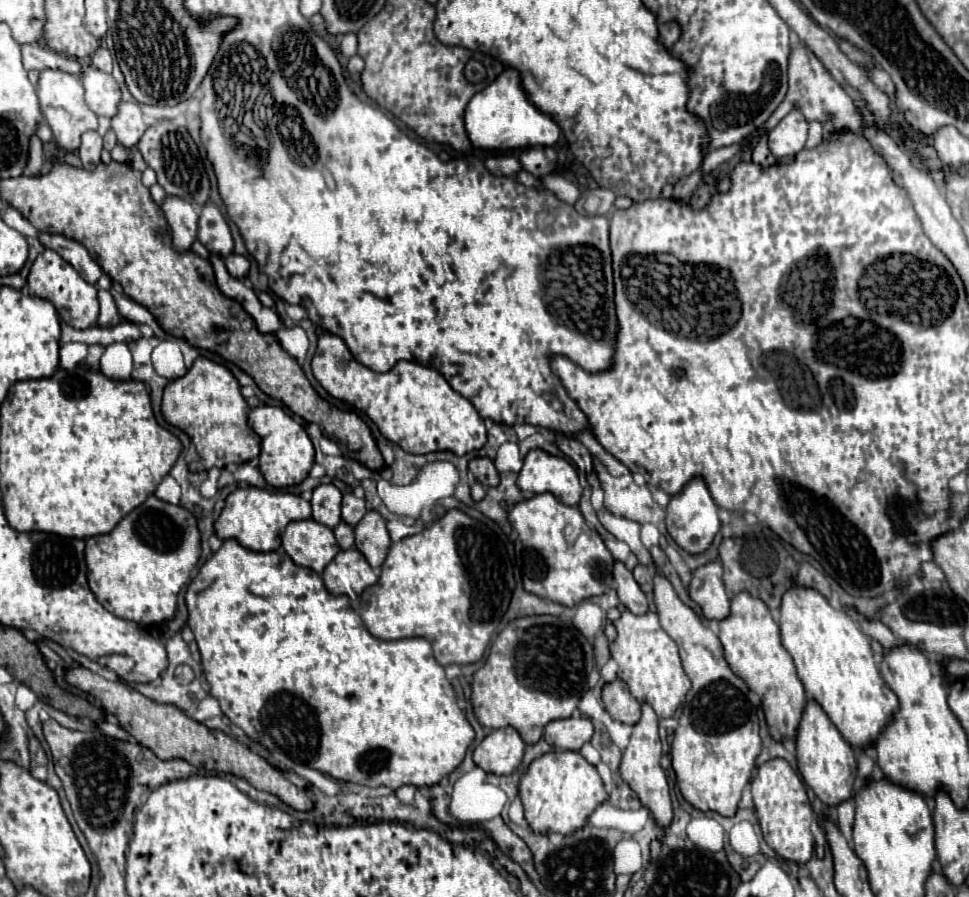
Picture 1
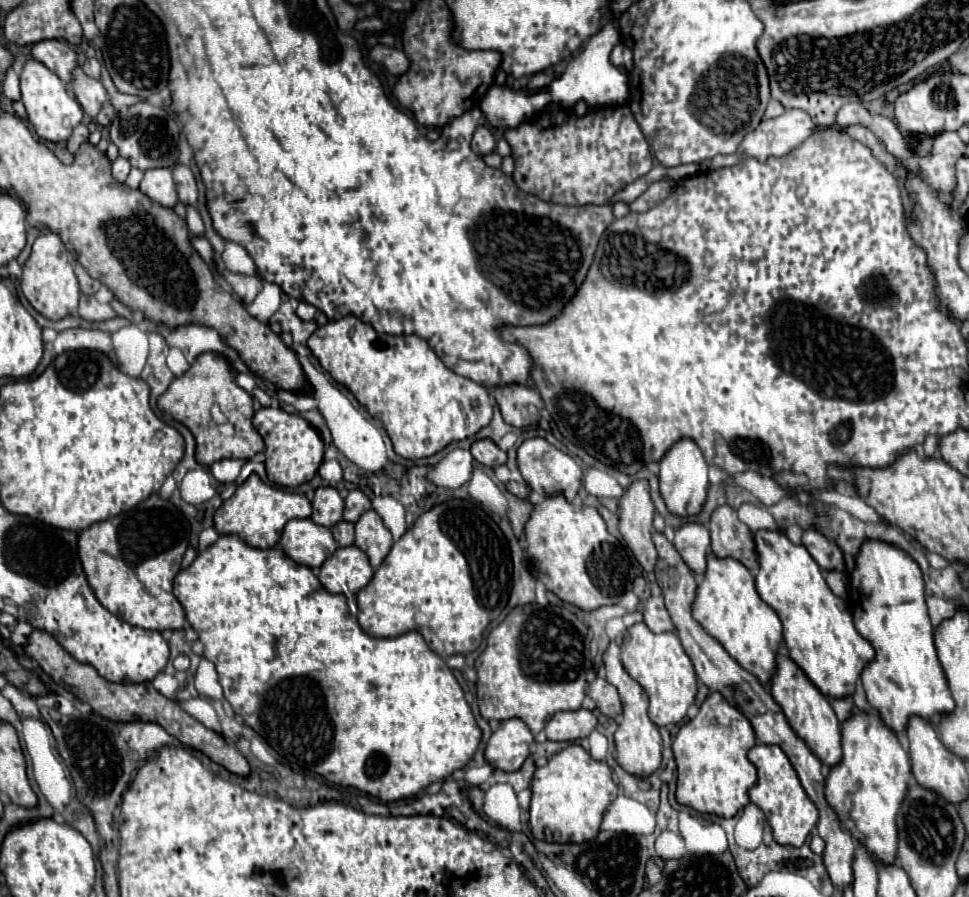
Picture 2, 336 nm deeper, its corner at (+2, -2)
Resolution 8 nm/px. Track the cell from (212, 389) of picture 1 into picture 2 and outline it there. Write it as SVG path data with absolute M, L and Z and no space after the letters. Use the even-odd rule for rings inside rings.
M213 352L201 354L183 376L175 378L173 384L167 388L167 392L159 398L157 406L163 412L169 412L177 422L185 424L191 430L191 434L197 440L195 456L197 456L197 462L203 466L211 466L213 462L223 458L249 460L257 452L263 452L265 448L263 438L257 434L257 430L253 430L253 424L251 424L251 418L253 418L251 394L247 394L243 388L235 384L235 370L231 368L231 364L223 356L217 356ZM213 404L219 404L219 408L227 412L229 416L227 424L223 426L213 424L209 416L209 408ZM233 412L237 412L237 422L233 422Z

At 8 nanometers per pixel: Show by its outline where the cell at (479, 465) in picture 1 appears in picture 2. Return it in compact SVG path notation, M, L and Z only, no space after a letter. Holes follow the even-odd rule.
M491 438L475 440L471 446L471 454L479 464L489 468L497 468L507 462L507 452L503 452Z

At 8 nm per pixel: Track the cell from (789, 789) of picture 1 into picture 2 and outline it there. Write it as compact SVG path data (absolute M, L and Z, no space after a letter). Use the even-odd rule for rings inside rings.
M755 744L749 750L749 760L757 766L759 774L757 784L749 790L749 798L765 812L765 818L773 828L773 838L783 846L803 846L805 838L817 824L819 810L805 794L787 754L775 744Z

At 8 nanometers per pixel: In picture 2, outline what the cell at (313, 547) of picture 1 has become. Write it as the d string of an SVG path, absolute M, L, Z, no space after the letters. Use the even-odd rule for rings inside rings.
M311 518L289 520L279 544L291 560L309 568L321 566L337 550L337 542L331 530L313 524Z

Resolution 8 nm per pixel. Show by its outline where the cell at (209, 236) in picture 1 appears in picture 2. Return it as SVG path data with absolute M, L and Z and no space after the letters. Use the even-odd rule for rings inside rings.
M175 164L171 170L173 170L173 180L175 180L179 200L183 204L195 204L197 202L197 186L195 186L195 176L193 176L191 168L185 164Z

